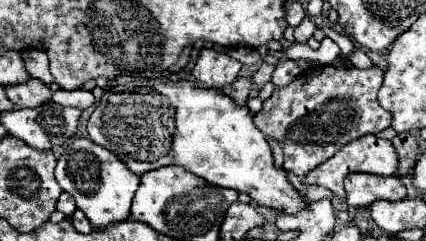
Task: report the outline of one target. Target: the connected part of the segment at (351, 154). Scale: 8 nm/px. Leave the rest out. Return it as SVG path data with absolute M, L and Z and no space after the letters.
M364 135L348 145L344 145L344 149L340 149L332 159L328 159L326 163L322 163L318 169L310 171L304 177L304 183L308 185L322 185L328 187L338 199L344 201L344 179L350 173L374 173L374 175L394 175L396 173L396 163L398 163L398 155L392 147L390 141L378 139L376 135Z

